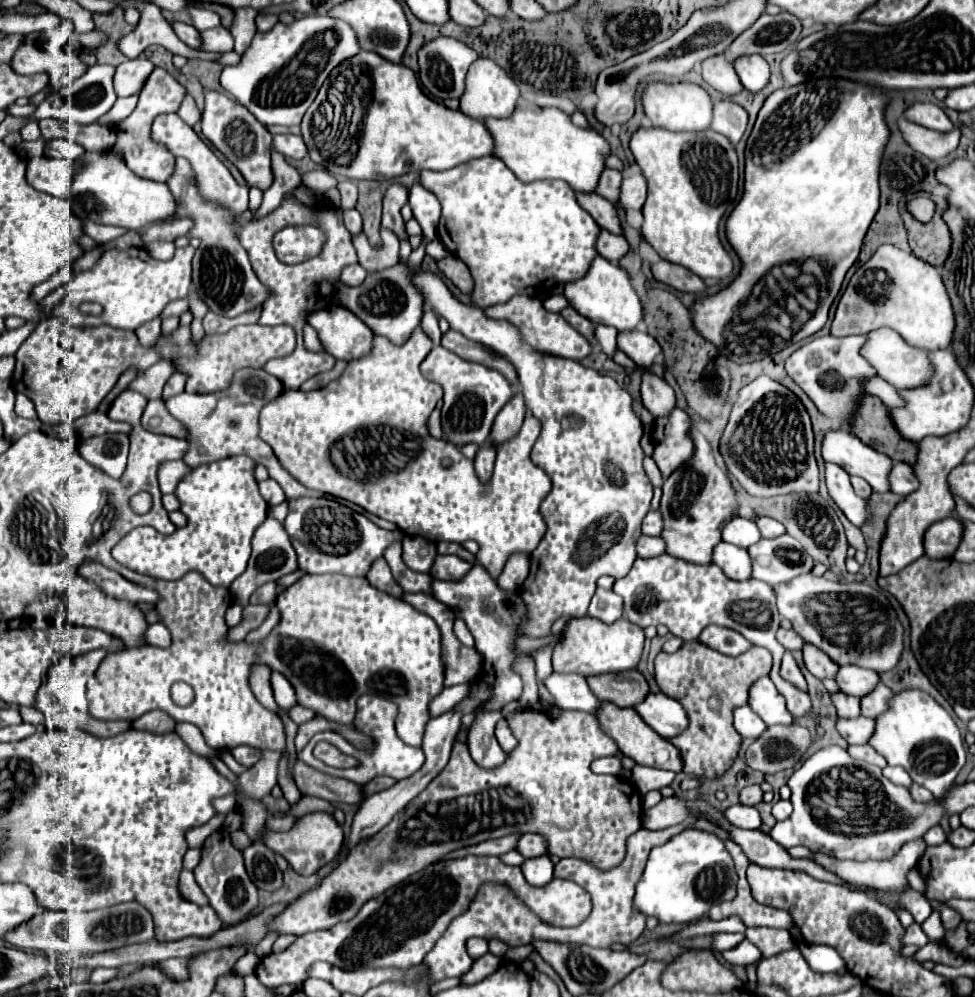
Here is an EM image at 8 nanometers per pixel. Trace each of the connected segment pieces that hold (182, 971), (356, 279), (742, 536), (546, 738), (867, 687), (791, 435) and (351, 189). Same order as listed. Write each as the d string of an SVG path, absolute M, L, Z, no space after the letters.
M170 958L170 960L160 962L160 968L162 968L164 974L168 974L172 980L184 980L184 978L188 976L186 964L188 964L186 958Z
M360 264L348 266L348 268L344 268L344 272L340 272L340 282L348 284L348 286L358 286L364 282L364 278L366 278L366 270Z
M734 516L734 518L724 526L724 532L722 532L722 540L724 540L724 542L736 544L736 546L740 546L740 548L748 548L748 546L756 544L760 538L762 538L762 536L760 536L756 524L754 524L752 520L738 518L738 516Z
M526 708L508 718L508 726L518 744L506 754L508 760L504 760L502 768L480 768L472 760L468 744L456 740L446 768L414 800L410 800L408 806L398 812L388 826L374 836L360 840L316 888L288 904L284 912L276 914L274 920L268 922L268 932L276 932L280 936L302 936L316 930L328 930L334 924L356 916L366 900L380 896L406 876L412 876L414 872L434 864L438 858L458 848L474 846L490 838L514 834L518 830L544 836L550 856L584 858L602 870L620 864L626 852L626 838L642 828L642 797L633 784L620 776L598 776L590 772L594 758L612 756L618 750L616 742L602 732L596 716L588 712L562 710L556 718L552 718L546 712Z
M840 666L836 672L836 684L842 692L852 694L856 698L866 696L870 690L874 690L874 686L880 682L880 676L872 670L860 668L860 666Z
M760 376L738 392L728 426L720 440L720 454L728 474L756 498L770 498L792 492L818 492L818 466L814 460L814 434L806 408L782 384Z
M342 180L338 186L338 192L340 192L340 208L346 210L346 208L354 208L356 206L356 200L358 200L358 188L354 182L350 180Z

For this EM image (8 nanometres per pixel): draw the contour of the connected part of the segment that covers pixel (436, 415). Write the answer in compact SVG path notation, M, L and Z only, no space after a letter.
M434 410L428 418L428 430L430 430L430 436L434 438L442 438L442 428L440 428L440 412Z

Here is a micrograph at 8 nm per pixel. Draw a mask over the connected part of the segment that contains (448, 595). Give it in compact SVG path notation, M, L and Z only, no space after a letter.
M474 564L470 572L458 580L450 582L433 579L432 595L450 608L456 608L460 618L466 622L468 630L472 632L476 640L476 650L484 656L484 668L482 668L482 680L490 682L494 686L494 698L486 702L482 708L492 708L492 710L502 710L508 702L514 702L522 694L522 680L516 672L512 672L512 660L520 654L514 652L514 640L520 636L518 634L518 624L526 616L526 606L520 600L516 592L506 592L496 586L496 582L490 578L480 564Z

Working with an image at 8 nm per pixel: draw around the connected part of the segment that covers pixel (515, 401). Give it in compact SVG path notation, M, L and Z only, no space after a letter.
M516 394L496 416L492 432L490 432L490 440L492 444L496 444L496 448L504 442L508 442L512 436L516 436L516 432L520 432L520 424L524 422L524 414L526 414L526 406L524 406L524 398L522 394Z

